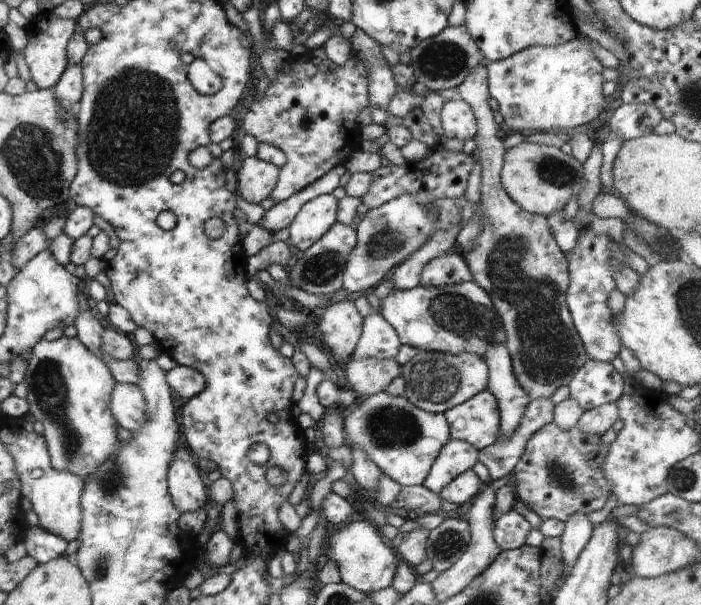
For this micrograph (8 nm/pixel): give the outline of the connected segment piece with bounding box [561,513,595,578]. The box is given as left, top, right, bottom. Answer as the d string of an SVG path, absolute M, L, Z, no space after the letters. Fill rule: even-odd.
M574 513L568 519L561 536L561 551L563 560L563 578L566 578L573 569L573 564L578 560L580 553L592 536L594 524L588 520L588 515Z

